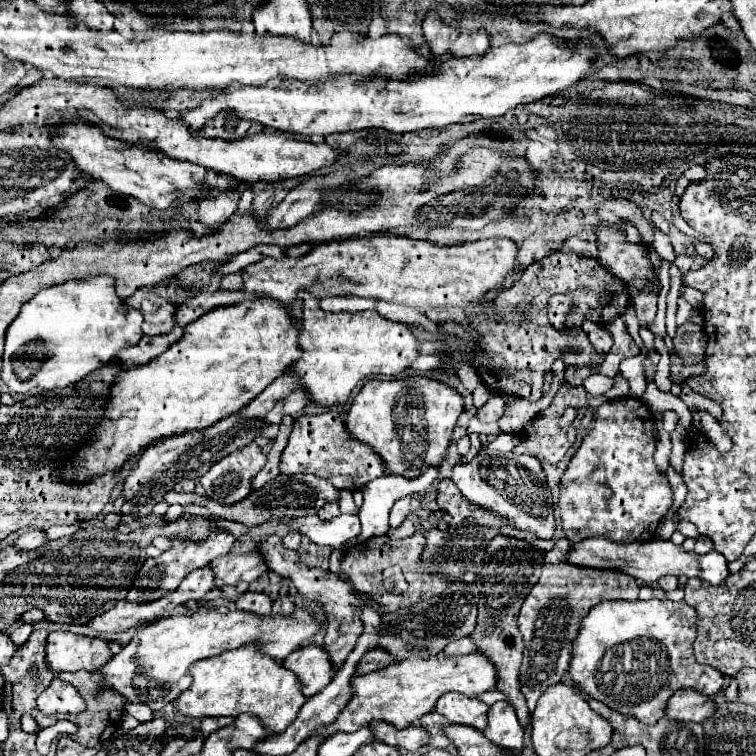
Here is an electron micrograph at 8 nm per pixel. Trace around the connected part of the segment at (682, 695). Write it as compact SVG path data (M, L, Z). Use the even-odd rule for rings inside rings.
M680 689L672 695L666 707L666 717L676 721L694 721L702 723L716 711L712 697L706 697L694 689Z

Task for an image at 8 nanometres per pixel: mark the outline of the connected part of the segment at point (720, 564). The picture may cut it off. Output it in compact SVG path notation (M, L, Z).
M710 551L710 579L706 579L706 581L712 583L712 585L720 585L726 577L728 577L728 563L726 563L726 559L720 553Z

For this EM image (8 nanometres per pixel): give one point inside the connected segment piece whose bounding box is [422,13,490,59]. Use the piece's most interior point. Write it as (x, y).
(444, 41)

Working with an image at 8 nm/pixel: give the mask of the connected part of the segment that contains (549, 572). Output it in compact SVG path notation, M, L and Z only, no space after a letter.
M560 539L552 551L546 553L550 563L544 565L538 583L528 593L522 603L518 615L518 627L524 637L524 659L520 665L520 689L526 697L528 709L534 711L538 697L550 687L562 681L570 663L570 645L578 635L578 623L586 613L606 599L620 601L636 601L638 599L638 583L632 577L626 577L618 571L598 571L576 567L564 561L566 549L570 549L570 541Z

